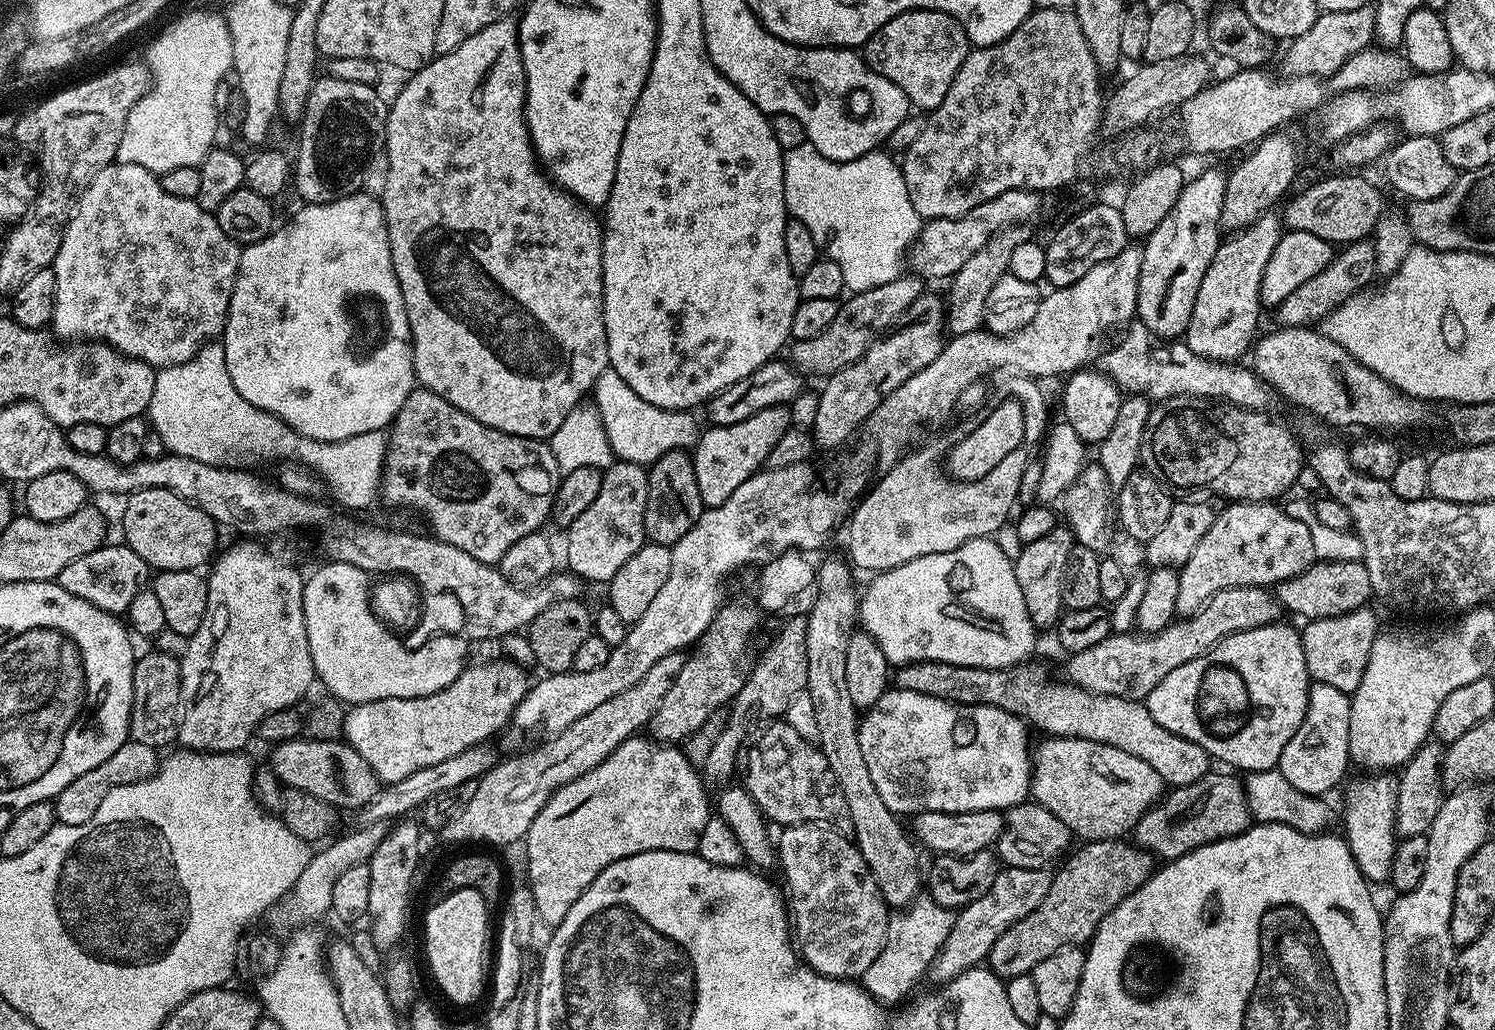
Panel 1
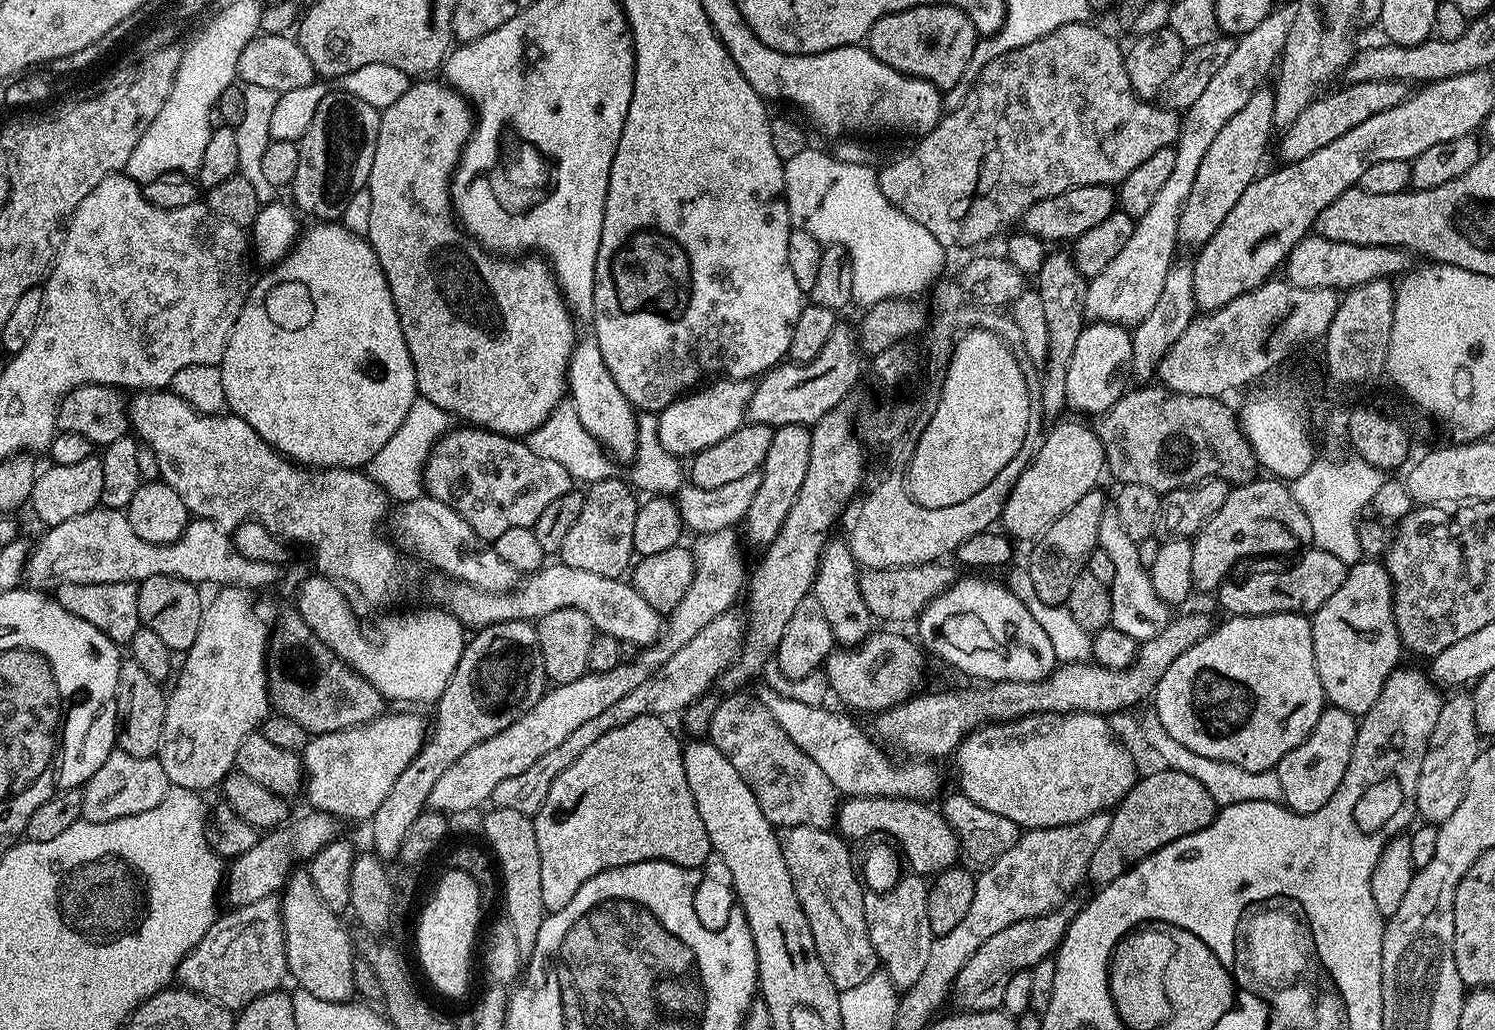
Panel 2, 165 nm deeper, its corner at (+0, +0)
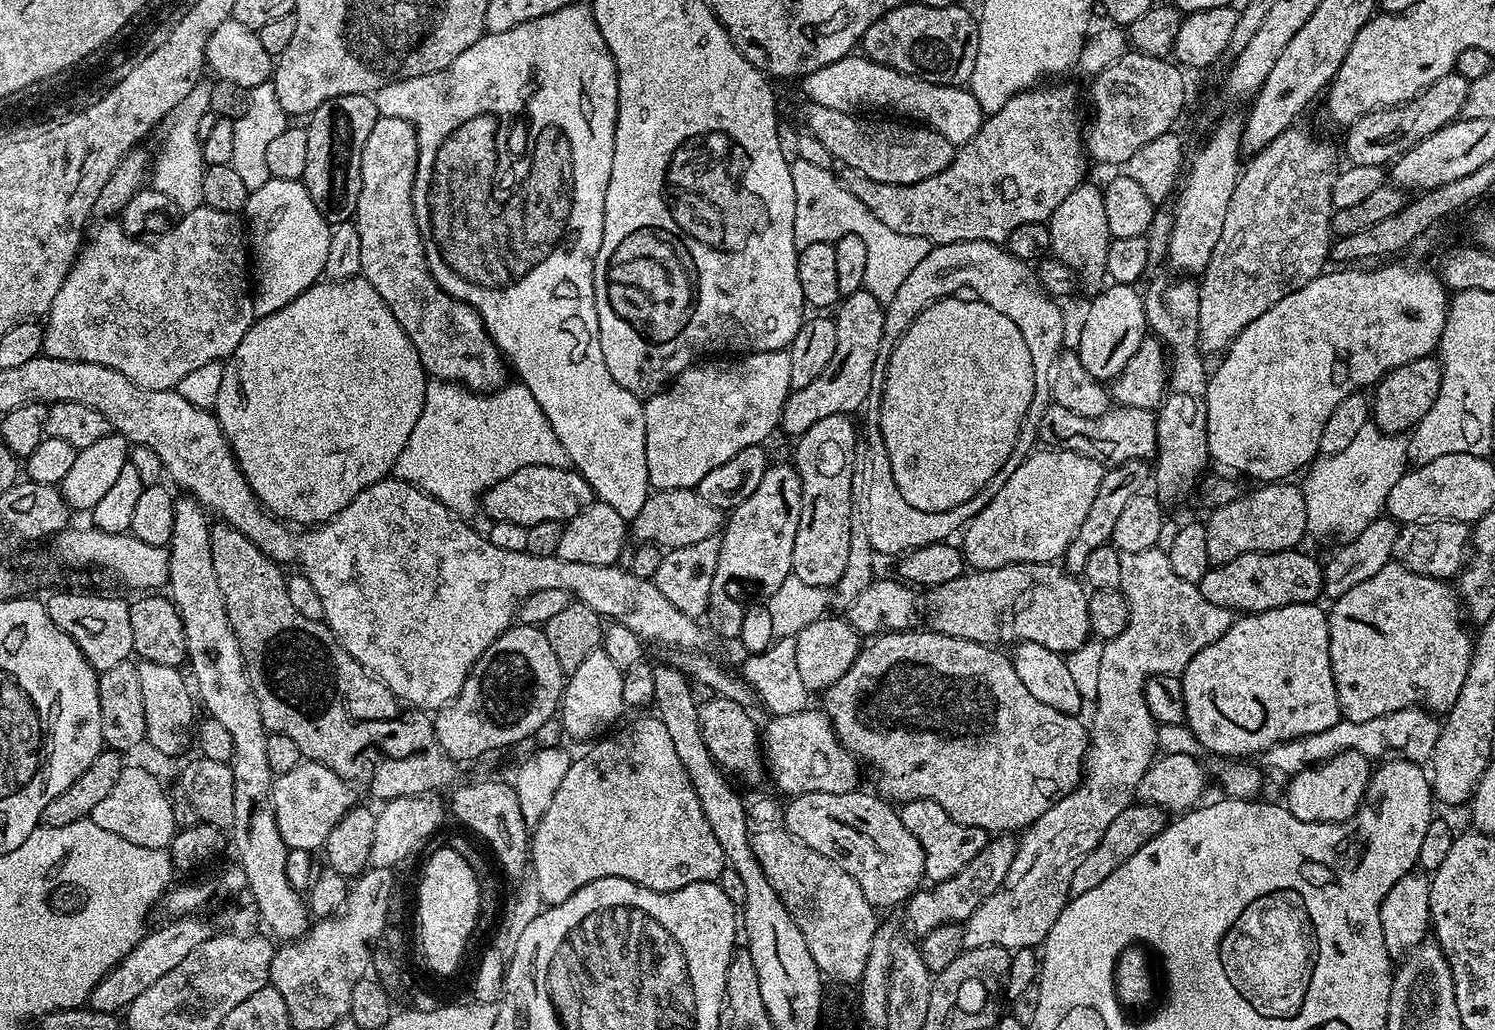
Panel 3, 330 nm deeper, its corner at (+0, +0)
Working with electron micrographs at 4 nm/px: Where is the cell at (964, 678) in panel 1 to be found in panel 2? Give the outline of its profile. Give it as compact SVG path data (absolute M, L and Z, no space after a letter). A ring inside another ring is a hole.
M873 630L860 644L837 647L822 665L831 695L836 695L845 709L853 708L848 709L853 713L871 714L896 708L912 699L921 691L920 683L924 680L924 658L917 641L912 640L907 640L900 632Z

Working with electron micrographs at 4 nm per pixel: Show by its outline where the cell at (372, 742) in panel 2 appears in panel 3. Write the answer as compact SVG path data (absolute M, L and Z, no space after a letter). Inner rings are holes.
M304 760L294 770L275 777L272 781L272 805L278 824L278 834L282 834L284 845L298 850L315 853L323 849L326 838L334 826L351 808L357 807L356 792L349 781L335 776L324 764Z

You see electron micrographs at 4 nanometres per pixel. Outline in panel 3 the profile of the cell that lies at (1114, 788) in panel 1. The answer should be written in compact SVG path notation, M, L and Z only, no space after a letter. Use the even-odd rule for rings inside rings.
M889 630L877 635L873 644L865 643L860 649L858 658L822 693L822 711L832 720L836 737L844 744L844 749L851 752L857 761L872 767L872 776L876 779L875 791L889 802L906 800L933 800L962 826L978 826L989 834L1016 834L1029 828L1057 800L1070 794L1080 784L1082 765L1088 754L1089 729L1079 724L1076 716L1062 714L1062 710L1053 710L1046 702L1038 702L1030 690L1026 690L1018 670L1014 670L1011 659L1003 656L999 647L991 644L979 644L973 640L963 640L947 636L941 632L925 630Z

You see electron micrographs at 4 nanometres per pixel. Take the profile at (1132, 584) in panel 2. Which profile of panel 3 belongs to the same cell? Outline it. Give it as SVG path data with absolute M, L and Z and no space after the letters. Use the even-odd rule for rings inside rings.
M1157 546L1150 550L1142 550L1141 552L1122 552L1120 557L1122 558L1122 582L1120 583L1119 591L1123 592L1126 602L1130 606L1130 622L1126 622L1126 630L1122 630L1122 634L1118 634L1118 638L1109 640L1104 644L1104 649L1100 655L1098 690L1094 697L1096 713L1092 716L1092 724L1090 723L1088 754L1082 765L1080 784L1070 794L1066 794L1062 799L1055 801L1050 806L1050 810L1046 810L1046 814L1042 814L1042 818L1038 818L1029 828L1023 829L1016 845L1014 862L1010 862L1010 870L1006 870L1006 878L994 890L994 894L990 894L984 899L978 906L978 910L974 910L974 914L970 914L970 918L963 921L965 948L1002 946L1009 950L1015 950L1018 948L1035 949L1037 946L1043 945L1044 939L1048 937L1050 930L1054 926L1054 922L1058 922L1058 914L1062 914L1062 910L1068 905L1070 881L1074 870L1078 870L1078 862L1082 862L1082 858L1086 858L1086 854L1090 854L1090 850L1094 850L1094 846L1098 846L1098 842L1102 842L1102 834L1106 834L1106 826L1110 826L1110 822L1114 822L1114 818L1118 818L1118 814L1122 814L1122 810L1126 810L1134 803L1136 791L1146 774L1146 770L1152 765L1152 761L1157 759L1158 745L1156 743L1156 733L1158 725L1146 704L1144 683L1152 676L1174 676L1183 673L1184 668L1190 662L1190 658L1194 658L1194 654L1198 654L1198 650L1210 646L1210 642L1214 642L1222 634L1226 634L1226 630L1232 625L1234 613L1231 610L1214 606L1214 602L1206 602L1206 598L1202 598L1197 585L1186 582L1184 579L1178 578L1178 574L1174 574L1174 569L1170 567L1170 558L1163 547Z

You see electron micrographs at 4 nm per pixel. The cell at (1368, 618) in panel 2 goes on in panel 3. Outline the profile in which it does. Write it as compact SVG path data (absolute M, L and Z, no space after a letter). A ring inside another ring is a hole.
M1390 562L1374 574L1374 578L1366 578L1366 582L1353 586L1342 598L1331 601L1328 613L1328 637L1330 638L1330 670L1334 674L1334 690L1338 694L1338 706L1340 715L1350 722L1370 722L1370 718L1382 718L1382 714L1390 714L1394 710L1403 708L1427 708L1433 714L1447 713L1454 706L1458 694L1462 690L1462 682L1466 682L1466 670L1470 670L1470 658L1472 657L1472 641L1474 639L1471 631L1460 625L1462 620L1462 604L1454 591L1453 585L1444 580L1436 580L1433 576L1414 574L1414 570L1406 570L1406 566Z

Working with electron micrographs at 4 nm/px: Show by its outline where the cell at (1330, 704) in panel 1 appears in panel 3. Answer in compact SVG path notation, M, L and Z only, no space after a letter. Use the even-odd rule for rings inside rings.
M1346 750L1342 754L1338 754L1329 760L1323 760L1317 764L1315 768L1304 768L1291 777L1286 784L1286 796L1288 792L1288 800L1286 806L1290 810L1290 814L1294 814L1294 818L1302 818L1302 822L1342 822L1346 818L1350 818L1360 808L1360 804L1364 801L1364 795L1368 789L1368 780L1372 777L1374 768L1369 757L1358 754L1358 750Z

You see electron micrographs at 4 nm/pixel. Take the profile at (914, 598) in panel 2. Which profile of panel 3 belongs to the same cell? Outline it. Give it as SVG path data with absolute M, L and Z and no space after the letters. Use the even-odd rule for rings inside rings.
M1056 562L968 570L954 582L927 589L926 596L931 631L954 638L993 646L1012 646L1025 640L1061 654L1077 652L1090 640L1089 593L1073 573Z

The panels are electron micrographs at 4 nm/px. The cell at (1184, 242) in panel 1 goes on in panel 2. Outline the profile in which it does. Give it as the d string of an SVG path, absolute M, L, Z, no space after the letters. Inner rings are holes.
M1269 87L1258 88L1246 106L1227 120L1209 146L1178 220L1177 238L1181 245L1203 246L1214 230L1222 226L1222 219L1226 218L1250 182L1261 175L1260 164L1268 152L1268 142L1275 129L1274 96L1275 93Z

